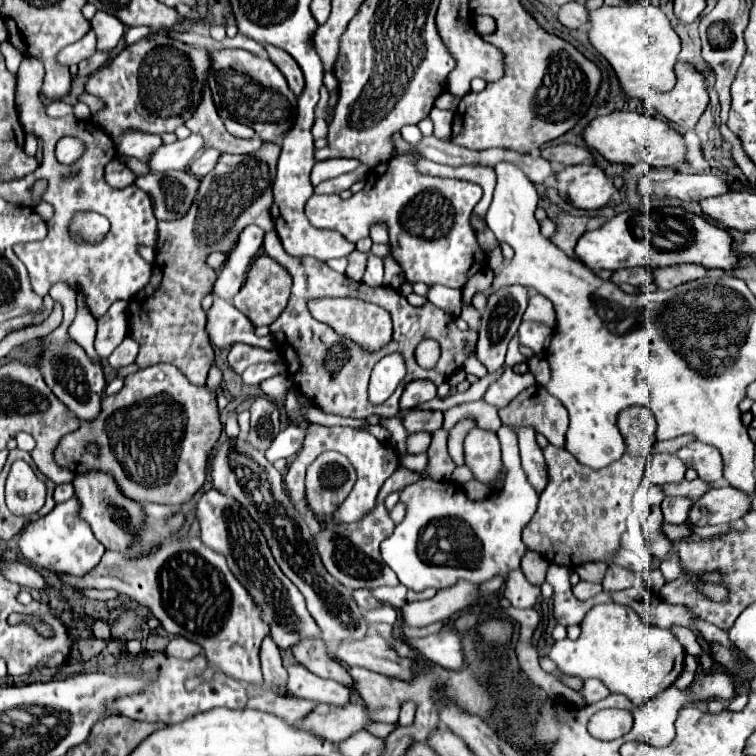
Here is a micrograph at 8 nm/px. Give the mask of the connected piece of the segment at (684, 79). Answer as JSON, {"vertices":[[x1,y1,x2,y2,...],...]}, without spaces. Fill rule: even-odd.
{"vertices":[[678,62,674,70,678,76,674,90,656,92,652,108,666,120,682,128,692,128,710,102,706,80,698,68,686,62]]}

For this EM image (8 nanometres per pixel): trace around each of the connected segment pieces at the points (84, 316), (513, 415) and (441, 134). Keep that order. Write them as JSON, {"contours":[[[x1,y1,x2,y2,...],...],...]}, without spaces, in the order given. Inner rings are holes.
{"contours":[[[76,294,76,302,78,302,78,312,76,312,76,318,74,322,70,324,68,328,68,334,86,350,86,354,90,356,96,364,100,364,102,360,98,358,96,350,94,350,94,334,96,334,96,320,94,316,88,312,88,308,82,304,84,302,84,294]],[[528,386,508,406,500,408,498,414,502,424,532,426,536,432,544,434,550,444,564,446,568,412,544,386]],[[433,107,429,114,429,118,434,124,434,136,442,140,451,136,454,118,454,113,452,111]]]}

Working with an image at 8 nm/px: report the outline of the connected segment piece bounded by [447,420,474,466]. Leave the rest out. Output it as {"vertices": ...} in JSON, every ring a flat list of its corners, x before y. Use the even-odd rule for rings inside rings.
{"vertices":[[462,420,449,431,448,453,457,466,464,464,464,438,472,430,472,426,474,426,472,420]]}

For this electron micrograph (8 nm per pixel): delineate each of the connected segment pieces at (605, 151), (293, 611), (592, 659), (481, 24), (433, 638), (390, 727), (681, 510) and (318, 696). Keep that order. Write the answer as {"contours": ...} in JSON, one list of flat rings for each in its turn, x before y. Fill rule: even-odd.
{"contours":[[[612,112,594,118,584,130,584,140,590,148,598,150,606,160,620,164,646,162,648,166,676,166,686,162,686,140,666,120,640,114,640,112]],[[212,488,202,492,196,506,196,518,200,522,202,542,226,556,234,576,246,586,252,598,260,604,262,618,270,622,270,636,280,648,292,648,302,638,320,636,320,628,316,628,316,622,306,610,304,596,278,568,268,548,268,542,260,532,260,526,252,520,252,516,248,516,248,510,244,510,242,504,236,504,236,500]],[[598,604,596,608,592,608,586,618,580,624,582,634,578,640,570,640,564,638,560,642,556,642,550,652,548,658,552,662,558,664,558,668,570,676,580,676,580,678,598,678,602,680,610,692,616,694,624,694,632,700,634,706,642,706,646,704,652,696,660,694,664,688,672,686,674,680,682,674,684,670,684,648,682,644,676,640,676,636,670,630,664,628,654,628,650,624,646,624,644,620,640,620,640,616,636,616,636,612,628,606,620,606,620,604]],[[476,16,474,20,474,28,478,34,492,34,496,30,496,22,490,16]],[[454,628,440,630,436,634,428,634,424,638,408,638,406,640,414,650,420,652,432,664,444,666,448,670,464,668,464,656,460,648,460,634]],[[374,722,374,724,370,724,366,730,368,730,368,732,372,732,374,736,378,736,378,738,386,738,388,734,392,734,392,732,396,730,396,724,382,724,382,722]],[[666,496,662,502,662,514,664,514,664,522,670,524,682,524,688,518,688,512,692,508,692,500,684,498,684,496]],[[302,664,288,666,288,680,282,690,294,698,306,698,312,702,326,704,346,704,350,696,350,690,344,684,336,680,324,680,312,674]]]}

